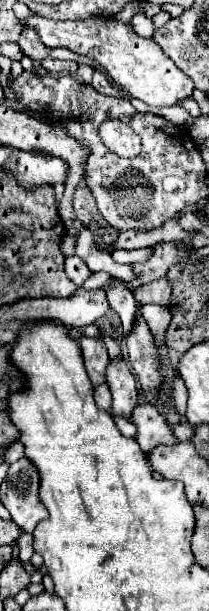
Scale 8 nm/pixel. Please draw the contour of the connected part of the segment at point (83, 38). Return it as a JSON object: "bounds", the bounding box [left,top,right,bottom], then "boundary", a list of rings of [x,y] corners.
{"bounds":[19,16,193,108],"boundary":[[[31,16],[19,22],[23,28],[25,26],[33,28],[45,46],[49,48],[63,46],[79,56],[95,60],[99,66],[107,70],[107,74],[115,80],[115,84],[123,92],[149,106],[155,108],[177,106],[181,100],[191,98],[193,94],[193,80],[185,76],[179,68],[175,68],[173,60],[163,54],[163,50],[155,44],[153,38],[137,36],[131,30],[131,26],[125,22],[119,22],[115,18],[101,18],[101,16],[75,20],[75,22],[57,22],[41,16]]]}

